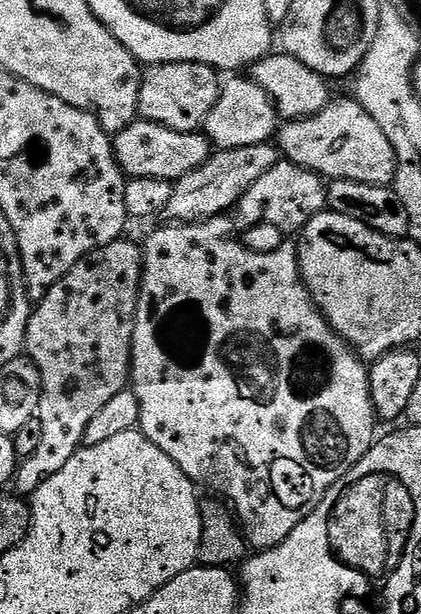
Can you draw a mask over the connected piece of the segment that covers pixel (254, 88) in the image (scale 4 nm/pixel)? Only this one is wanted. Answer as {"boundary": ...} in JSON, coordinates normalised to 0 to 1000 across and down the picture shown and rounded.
{"boundary":[[[551,122],[523,142],[518,164],[489,187],[480,215],[515,244],[603,239],[644,231],[660,217],[660,186],[646,163],[589,122]]]}

